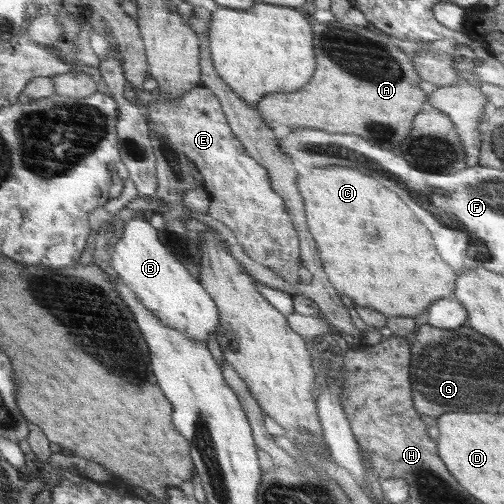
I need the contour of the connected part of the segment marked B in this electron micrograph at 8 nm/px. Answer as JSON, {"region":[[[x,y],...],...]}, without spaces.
{"region":[[[140,214],[127,221],[123,237],[115,244],[112,254],[112,271],[133,288],[141,301],[158,315],[168,326],[181,330],[195,341],[207,343],[212,334],[217,334],[221,312],[210,291],[196,278],[192,271],[160,240],[161,230],[150,223],[147,214]]]}

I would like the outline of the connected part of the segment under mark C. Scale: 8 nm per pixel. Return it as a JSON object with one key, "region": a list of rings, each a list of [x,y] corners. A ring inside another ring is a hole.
{"region":[[[342,166],[316,168],[308,176],[298,174],[297,180],[298,191],[302,194],[302,198],[304,198],[303,203],[306,206],[306,220],[308,220],[310,234],[314,236],[314,240],[318,244],[318,250],[322,252],[321,260],[322,264],[324,264],[327,277],[339,294],[349,296],[356,305],[379,310],[382,315],[386,315],[387,317],[415,317],[421,320],[434,302],[444,297],[451,297],[455,292],[458,274],[442,260],[441,255],[434,248],[434,239],[433,236],[430,236],[432,233],[426,228],[426,224],[422,224],[418,218],[414,218],[414,214],[410,212],[410,208],[394,192],[386,190],[382,186],[382,183],[374,182],[370,176],[364,176],[358,170],[346,167],[342,168]]]}

